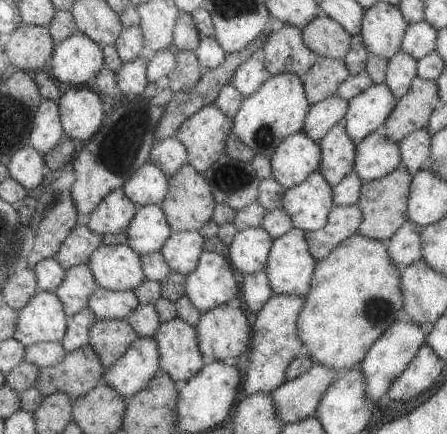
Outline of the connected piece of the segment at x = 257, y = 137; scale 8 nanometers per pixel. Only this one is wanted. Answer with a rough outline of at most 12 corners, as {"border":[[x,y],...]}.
{"border":[[277,73],[233,115],[231,133],[269,158],[301,132],[299,77]]}

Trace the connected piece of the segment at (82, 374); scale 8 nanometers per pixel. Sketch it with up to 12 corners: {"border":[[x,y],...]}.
{"border":[[87,344],[41,367],[43,396],[72,401],[101,382],[99,358]]}

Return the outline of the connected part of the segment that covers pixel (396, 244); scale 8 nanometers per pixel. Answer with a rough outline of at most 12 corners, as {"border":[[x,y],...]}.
{"border":[[405,221],[384,243],[395,268],[421,258],[423,226]]}

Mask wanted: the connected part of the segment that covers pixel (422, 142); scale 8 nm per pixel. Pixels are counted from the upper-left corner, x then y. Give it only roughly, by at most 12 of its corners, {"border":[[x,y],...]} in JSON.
{"border":[[419,128],[398,143],[401,166],[414,175],[429,160],[431,134]]}

